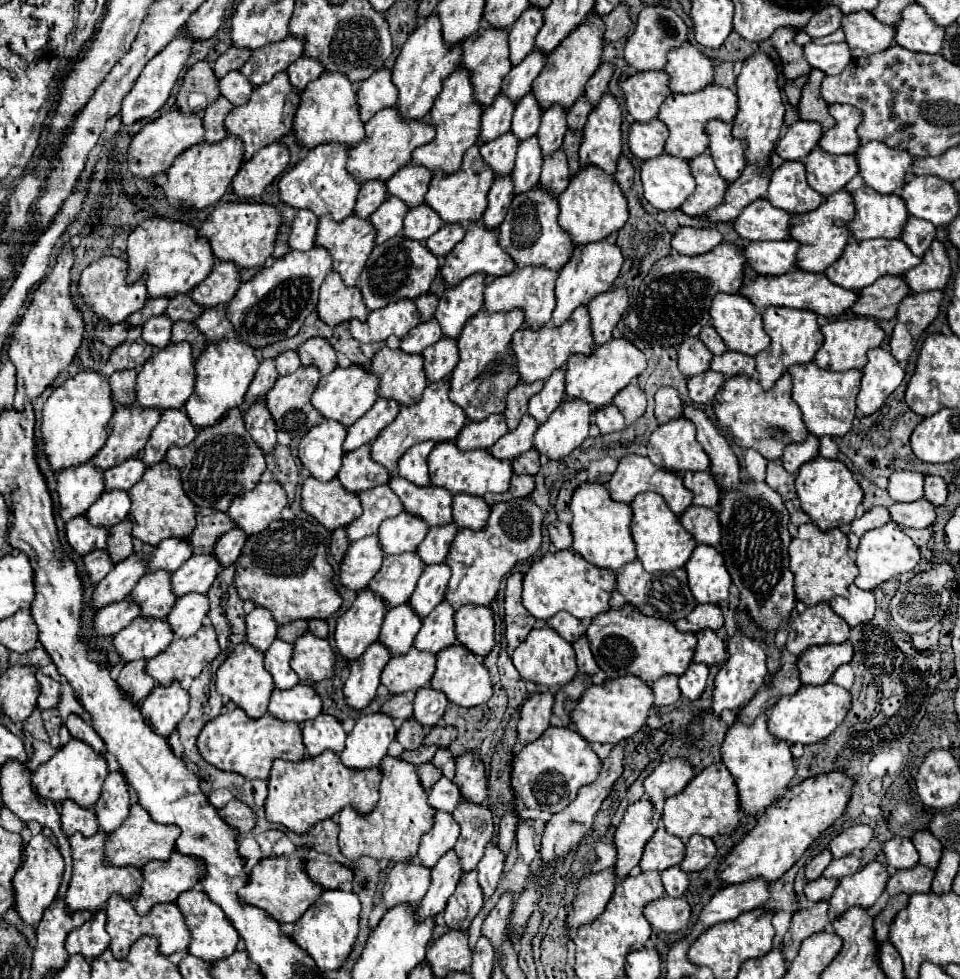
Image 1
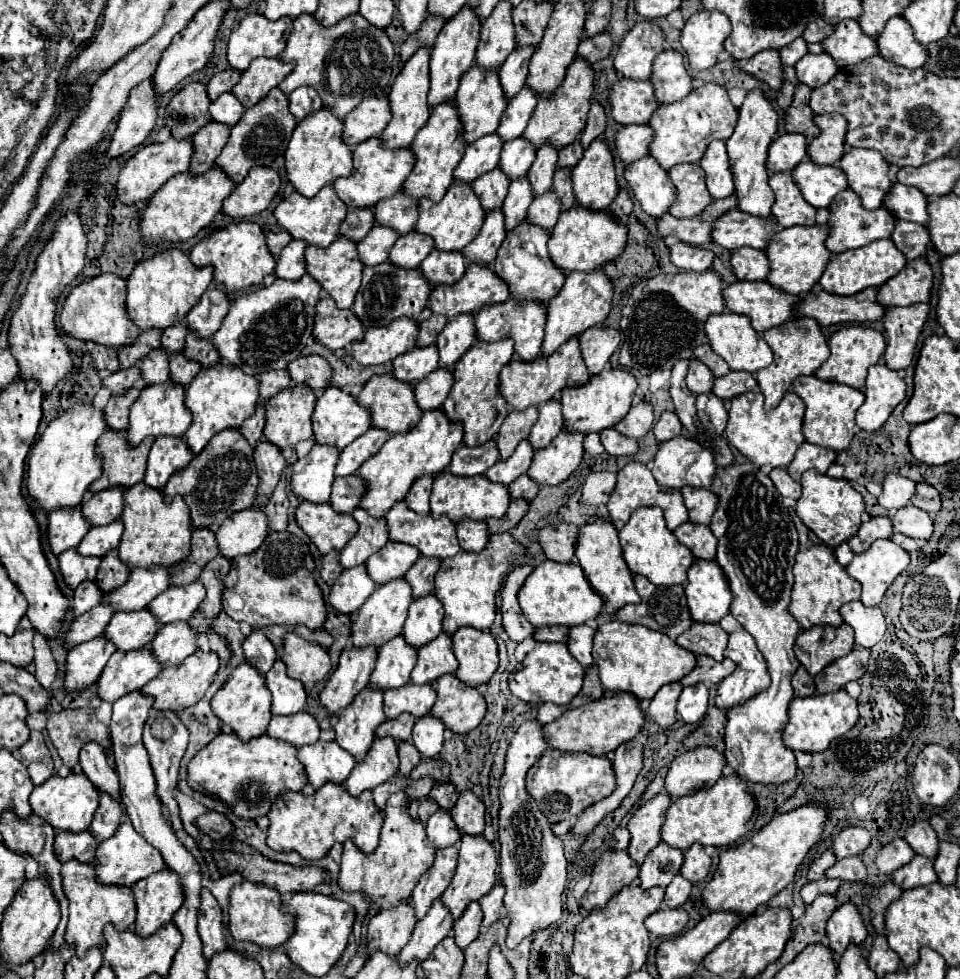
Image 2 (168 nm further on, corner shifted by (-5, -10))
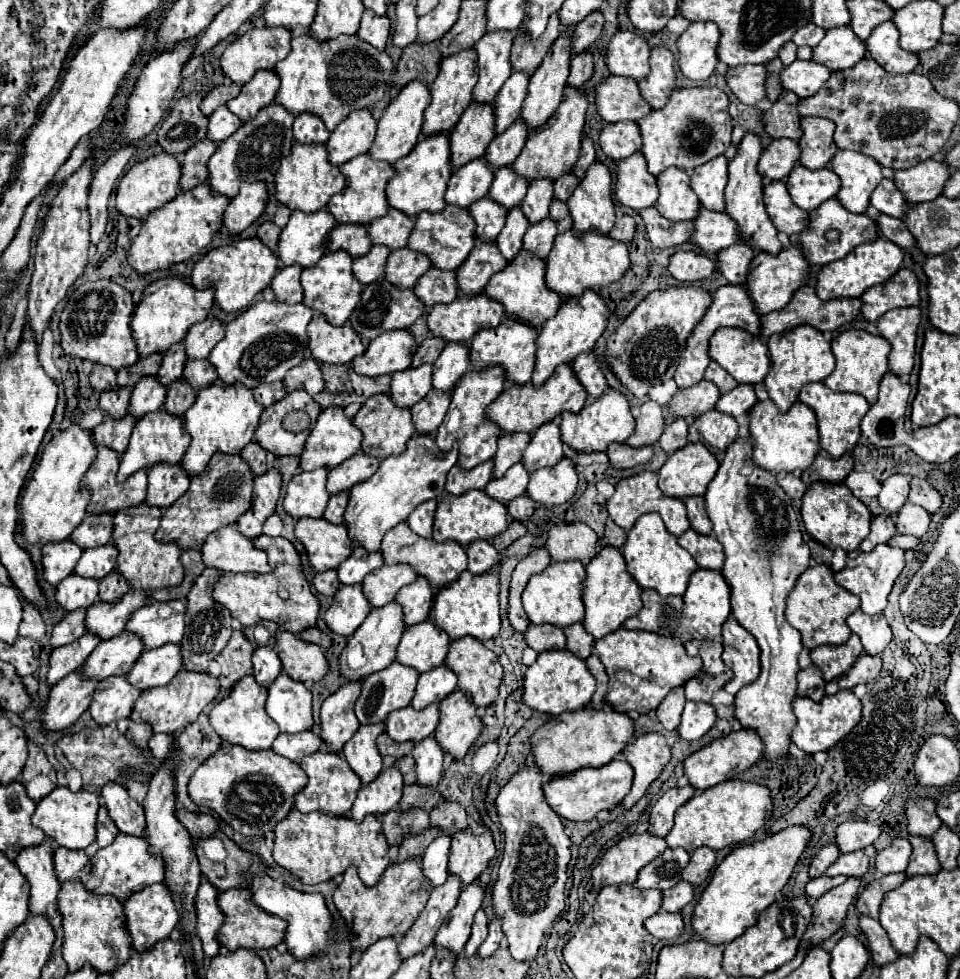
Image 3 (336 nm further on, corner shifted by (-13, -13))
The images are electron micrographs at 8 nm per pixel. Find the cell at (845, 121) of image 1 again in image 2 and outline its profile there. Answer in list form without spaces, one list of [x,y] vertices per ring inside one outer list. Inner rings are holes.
[[[819,114],[813,118],[819,134],[809,140],[807,156],[815,164],[837,164],[839,156],[843,156],[843,132],[847,132],[847,122],[839,114]]]

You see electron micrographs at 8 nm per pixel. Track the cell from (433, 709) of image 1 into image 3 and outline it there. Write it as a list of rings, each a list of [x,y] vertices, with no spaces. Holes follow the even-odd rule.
[[[427,737],[413,747],[413,759],[417,763],[417,783],[435,787],[443,773],[443,749],[439,749],[435,737]]]

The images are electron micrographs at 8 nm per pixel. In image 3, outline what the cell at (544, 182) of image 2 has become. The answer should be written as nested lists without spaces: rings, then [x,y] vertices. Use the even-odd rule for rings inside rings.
[[[539,179],[539,183],[529,183],[529,191],[521,207],[531,223],[537,223],[549,215],[549,205],[553,199],[551,191],[553,191],[553,183],[549,179]]]

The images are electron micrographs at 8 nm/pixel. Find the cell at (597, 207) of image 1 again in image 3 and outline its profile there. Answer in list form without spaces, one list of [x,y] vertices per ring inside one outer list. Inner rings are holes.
[[[569,229],[555,237],[553,249],[545,261],[547,261],[547,275],[545,275],[547,287],[559,295],[577,297],[585,289],[599,291],[601,287],[621,279],[629,267],[629,249],[627,243],[615,241],[609,235],[599,235],[595,231],[587,231],[583,239],[575,239],[575,231]]]

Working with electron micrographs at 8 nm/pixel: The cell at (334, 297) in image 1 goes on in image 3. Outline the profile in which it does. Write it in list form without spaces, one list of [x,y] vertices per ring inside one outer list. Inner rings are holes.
[[[315,313],[309,323],[309,349],[317,361],[343,365],[353,361],[357,355],[363,355],[365,345],[349,325],[335,327],[327,323],[323,315]]]

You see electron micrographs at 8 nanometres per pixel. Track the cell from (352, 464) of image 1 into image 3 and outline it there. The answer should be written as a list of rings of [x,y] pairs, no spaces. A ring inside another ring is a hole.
[[[343,491],[343,493],[339,493],[339,495],[333,495],[333,497],[329,499],[329,505],[327,505],[323,517],[325,517],[327,521],[335,523],[335,525],[341,525],[347,503],[349,503],[349,491]]]

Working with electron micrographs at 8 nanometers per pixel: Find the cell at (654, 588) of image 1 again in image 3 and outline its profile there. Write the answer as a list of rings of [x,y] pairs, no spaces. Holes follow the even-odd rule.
[[[643,589],[641,599],[643,599],[643,609],[635,617],[629,617],[623,623],[623,627],[675,637],[675,631],[679,629],[679,621],[683,615],[683,599],[681,597],[659,597],[651,589]]]

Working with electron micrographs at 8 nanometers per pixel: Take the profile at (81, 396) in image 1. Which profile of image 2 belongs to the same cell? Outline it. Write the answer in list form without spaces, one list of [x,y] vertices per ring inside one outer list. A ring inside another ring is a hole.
[[[75,404],[71,410],[49,422],[41,440],[31,450],[27,468],[27,492],[45,514],[57,508],[75,508],[83,502],[89,484],[101,476],[95,442],[103,432],[103,412],[95,410],[91,404]]]

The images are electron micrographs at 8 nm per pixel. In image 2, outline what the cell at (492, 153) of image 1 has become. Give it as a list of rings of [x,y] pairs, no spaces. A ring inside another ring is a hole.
[[[495,168],[495,172],[487,172],[487,176],[481,176],[479,180],[475,180],[471,188],[477,194],[483,210],[491,212],[503,206],[503,200],[509,190],[509,182],[507,182],[507,176],[503,176],[503,172]]]

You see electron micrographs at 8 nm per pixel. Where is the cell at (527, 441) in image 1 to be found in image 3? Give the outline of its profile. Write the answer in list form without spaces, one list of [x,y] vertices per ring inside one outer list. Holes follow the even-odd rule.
[[[515,463],[515,467],[511,467],[503,477],[499,479],[491,479],[485,487],[485,493],[491,495],[497,501],[511,501],[515,497],[519,497],[525,487],[529,483],[529,471],[523,467],[523,463]]]

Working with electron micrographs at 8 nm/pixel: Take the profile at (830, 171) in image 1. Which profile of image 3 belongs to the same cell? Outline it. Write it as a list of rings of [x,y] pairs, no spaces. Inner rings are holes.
[[[797,165],[785,177],[785,183],[793,203],[805,211],[815,211],[821,203],[835,197],[839,191],[839,175],[835,175],[831,169],[811,171],[803,165]]]

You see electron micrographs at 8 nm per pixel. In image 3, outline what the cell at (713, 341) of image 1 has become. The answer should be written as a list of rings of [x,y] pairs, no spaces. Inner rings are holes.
[[[713,361],[705,369],[705,379],[713,381],[721,393],[727,393],[727,391],[737,387],[735,379],[731,379],[731,375],[727,375],[727,371],[723,371],[723,367],[719,367],[719,363],[713,363]]]

